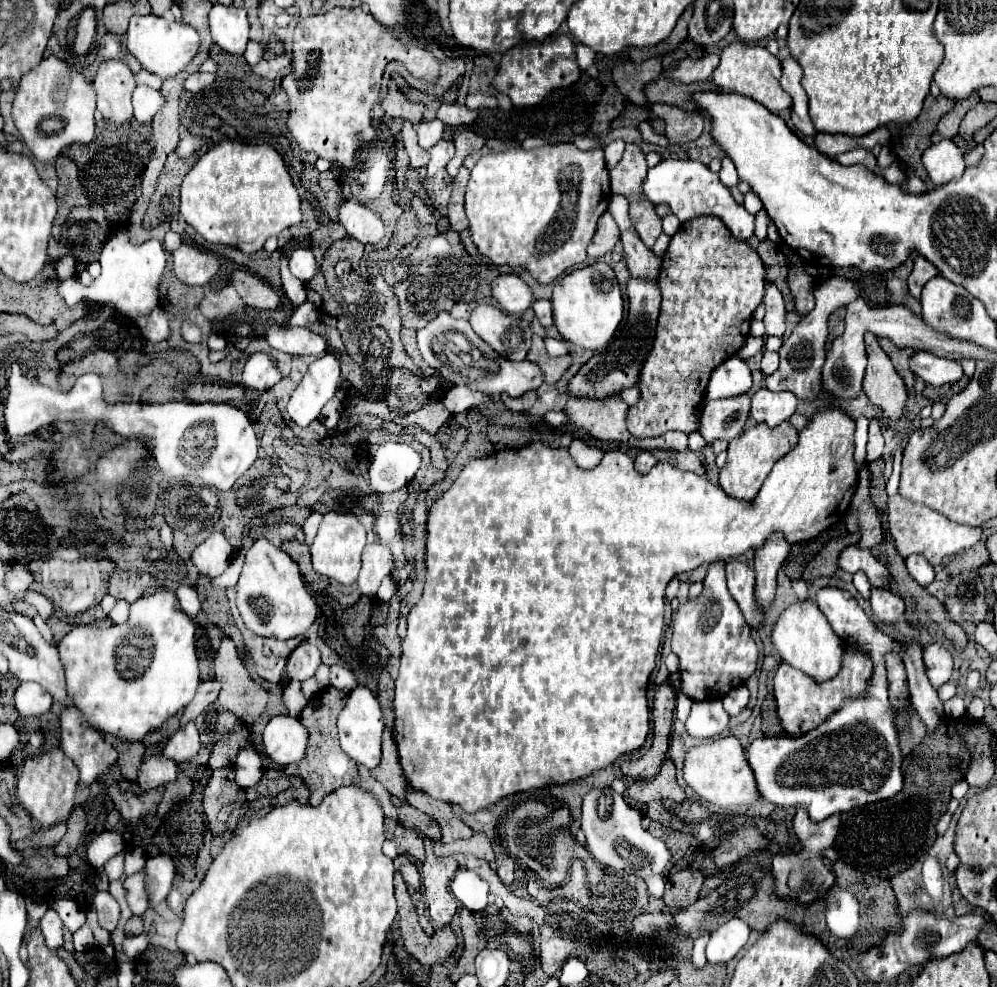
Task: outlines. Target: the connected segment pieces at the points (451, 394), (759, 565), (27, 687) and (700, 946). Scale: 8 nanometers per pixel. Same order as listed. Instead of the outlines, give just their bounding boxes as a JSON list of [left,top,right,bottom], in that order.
[[441,385,489,415],[755,533,791,611],[15,683,51,717],[693,933,709,967]]

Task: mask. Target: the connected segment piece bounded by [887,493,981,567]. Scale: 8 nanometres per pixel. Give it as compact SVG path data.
M895 493L889 499L889 511L887 513L889 513L891 535L893 535L895 545L897 545L903 559L907 559L913 553L921 553L921 555L927 557L927 561L933 567L939 567L939 563L945 555L959 553L961 549L969 549L969 547L973 547L981 541L981 529L979 527L949 521L945 515L941 515L941 513L921 505L921 503L907 501L899 493Z

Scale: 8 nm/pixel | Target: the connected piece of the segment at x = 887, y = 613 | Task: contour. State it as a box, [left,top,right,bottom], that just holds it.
[871,589,905,625]

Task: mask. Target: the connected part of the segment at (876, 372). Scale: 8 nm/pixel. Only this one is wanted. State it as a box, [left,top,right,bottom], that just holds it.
[863,331,907,419]

